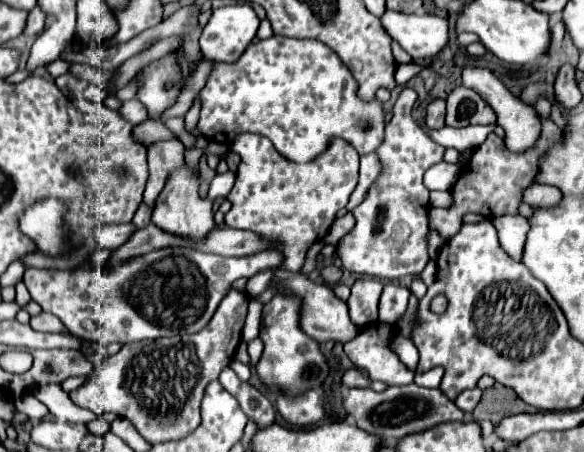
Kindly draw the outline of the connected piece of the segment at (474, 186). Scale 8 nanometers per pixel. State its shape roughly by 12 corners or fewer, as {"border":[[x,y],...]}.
{"border":[[540,117],[534,147],[512,153],[496,133],[474,149],[430,229],[456,235],[462,215],[516,215],[560,127]]}

